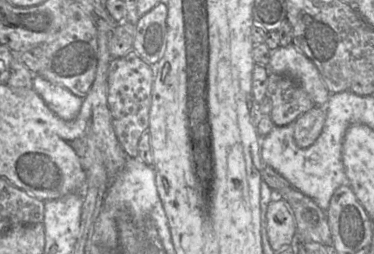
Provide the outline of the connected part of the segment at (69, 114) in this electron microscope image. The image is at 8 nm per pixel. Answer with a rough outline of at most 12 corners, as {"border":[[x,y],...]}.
{"border":[[34,74],[33,89],[60,119],[72,121],[83,99]]}

